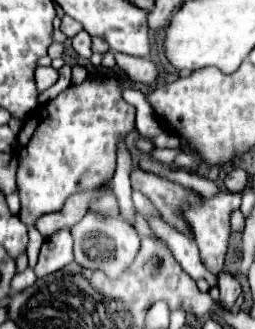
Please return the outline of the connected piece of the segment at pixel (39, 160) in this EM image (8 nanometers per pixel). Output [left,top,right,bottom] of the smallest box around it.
[16,70,136,226]

